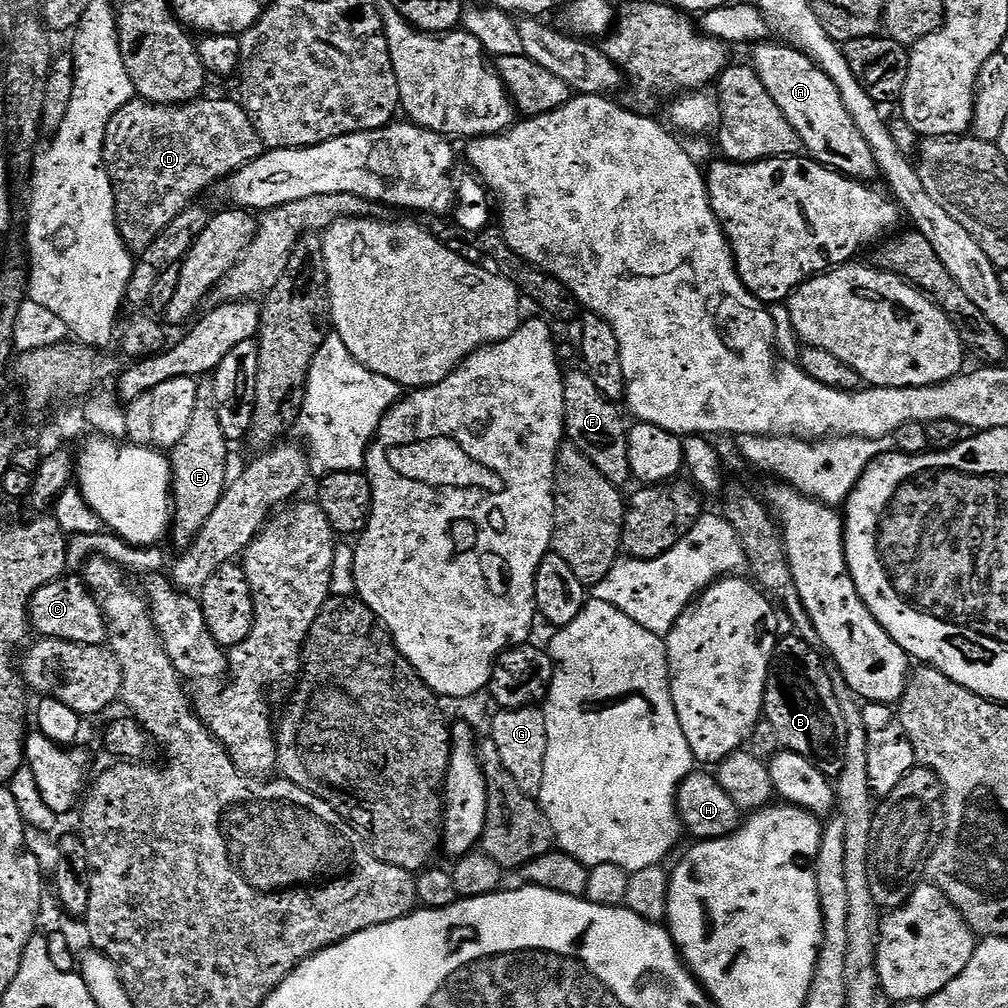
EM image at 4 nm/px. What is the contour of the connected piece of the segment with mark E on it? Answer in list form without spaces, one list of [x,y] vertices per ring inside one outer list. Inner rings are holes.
[[[208,378],[201,379],[196,385],[194,398],[194,415],[190,418],[190,427],[186,430],[182,442],[175,444],[170,450],[172,465],[172,522],[170,525],[170,540],[177,544],[180,550],[185,550],[198,538],[200,532],[205,531],[207,519],[214,513],[219,499],[230,480],[228,474],[228,449],[230,443],[222,432],[222,425],[218,418],[218,406],[215,400],[215,386]]]

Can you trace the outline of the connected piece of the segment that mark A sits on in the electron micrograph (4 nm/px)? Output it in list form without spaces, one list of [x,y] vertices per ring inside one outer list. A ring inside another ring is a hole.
[[[761,42],[751,49],[751,67],[756,69],[762,86],[778,102],[778,110],[786,114],[786,122],[800,135],[803,151],[811,159],[841,172],[854,180],[872,182],[877,179],[876,159],[858,126],[846,110],[834,82],[807,52],[796,46],[783,48],[773,42]]]

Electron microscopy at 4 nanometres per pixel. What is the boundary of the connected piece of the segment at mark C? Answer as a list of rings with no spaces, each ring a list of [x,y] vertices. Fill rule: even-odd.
[[[76,574],[65,575],[38,589],[28,607],[28,619],[35,635],[46,640],[65,640],[94,646],[103,645],[108,638],[108,619],[104,617],[100,601]]]

